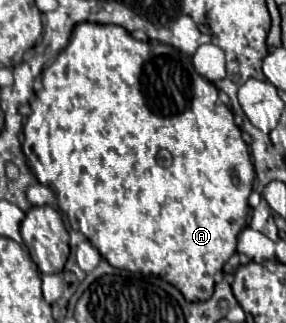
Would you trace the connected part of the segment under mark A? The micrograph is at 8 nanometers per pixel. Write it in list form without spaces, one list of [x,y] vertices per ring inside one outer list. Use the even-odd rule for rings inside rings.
[[[80,23],[64,53],[56,57],[56,61],[42,71],[44,89],[36,93],[32,103],[30,117],[24,121],[24,145],[22,151],[30,163],[34,163],[34,153],[40,163],[42,183],[56,195],[58,207],[68,215],[70,223],[76,223],[76,229],[100,251],[100,255],[118,269],[156,275],[174,285],[186,301],[206,301],[214,293],[214,275],[224,267],[224,263],[236,253],[236,239],[240,231],[248,225],[248,197],[254,185],[254,165],[250,161],[248,145],[242,139],[240,129],[234,123],[232,111],[218,99],[218,89],[208,79],[200,77],[192,67],[192,61],[186,53],[162,45],[162,53],[156,53],[152,43],[142,43],[130,37],[130,33],[118,25],[96,25],[96,23]],[[166,149],[172,153],[172,165],[164,167],[158,163],[158,151]]]

